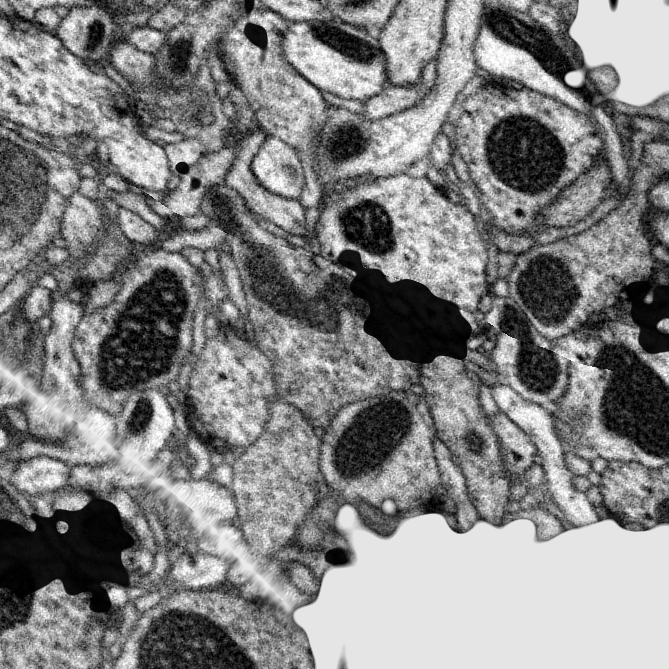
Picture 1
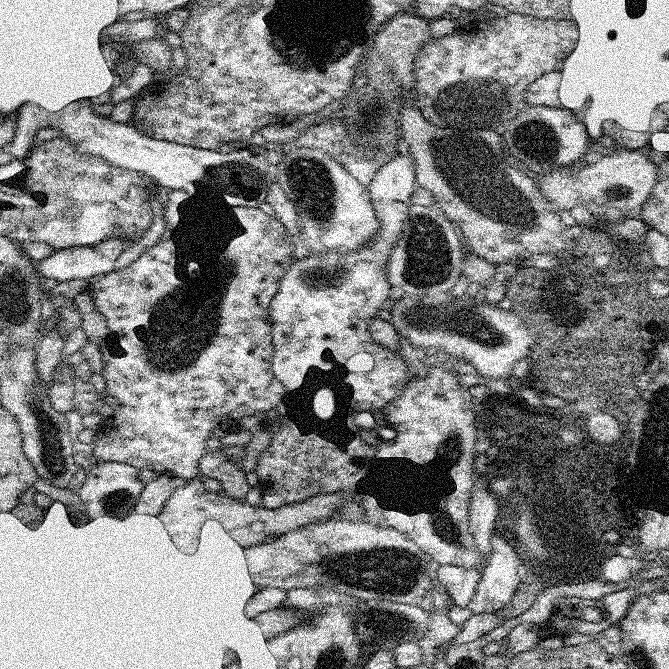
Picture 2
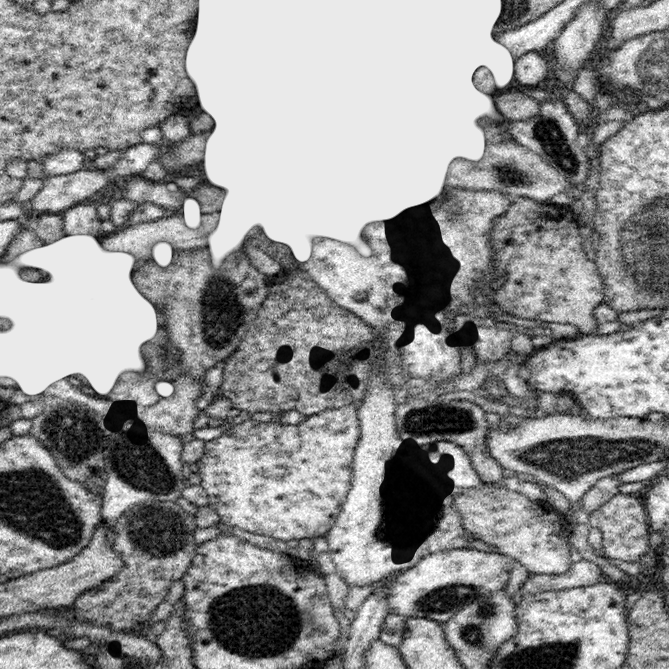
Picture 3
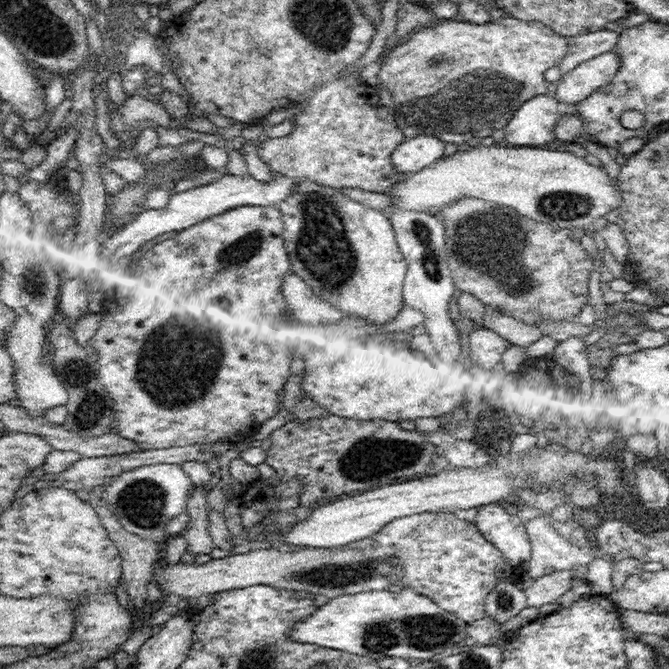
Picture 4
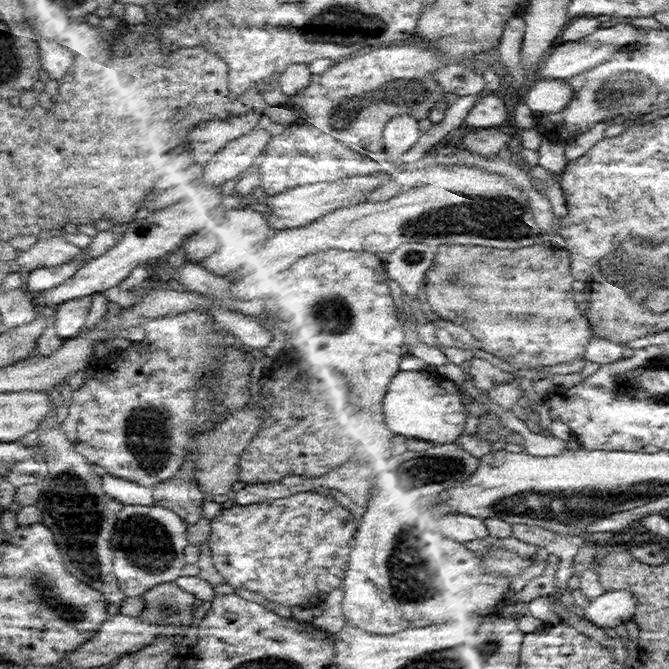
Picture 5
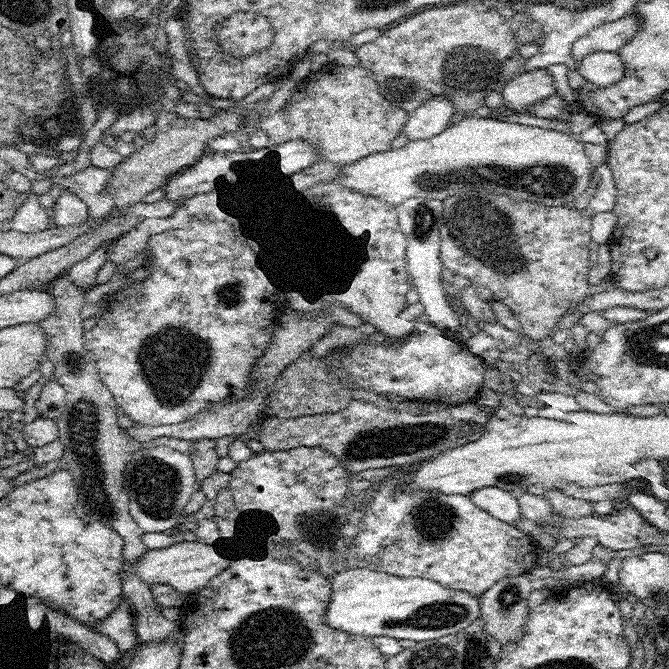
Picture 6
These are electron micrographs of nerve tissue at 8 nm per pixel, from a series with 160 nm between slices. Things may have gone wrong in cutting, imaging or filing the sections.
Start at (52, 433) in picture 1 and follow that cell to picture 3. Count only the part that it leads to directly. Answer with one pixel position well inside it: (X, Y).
(512, 105)

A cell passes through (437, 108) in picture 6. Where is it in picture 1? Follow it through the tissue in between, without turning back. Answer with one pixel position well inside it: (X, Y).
(44, 475)

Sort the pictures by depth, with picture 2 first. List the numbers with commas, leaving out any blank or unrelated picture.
2, 4, 6, 5, 3, 1

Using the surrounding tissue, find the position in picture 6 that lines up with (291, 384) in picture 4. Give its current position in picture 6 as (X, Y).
(290, 366)

